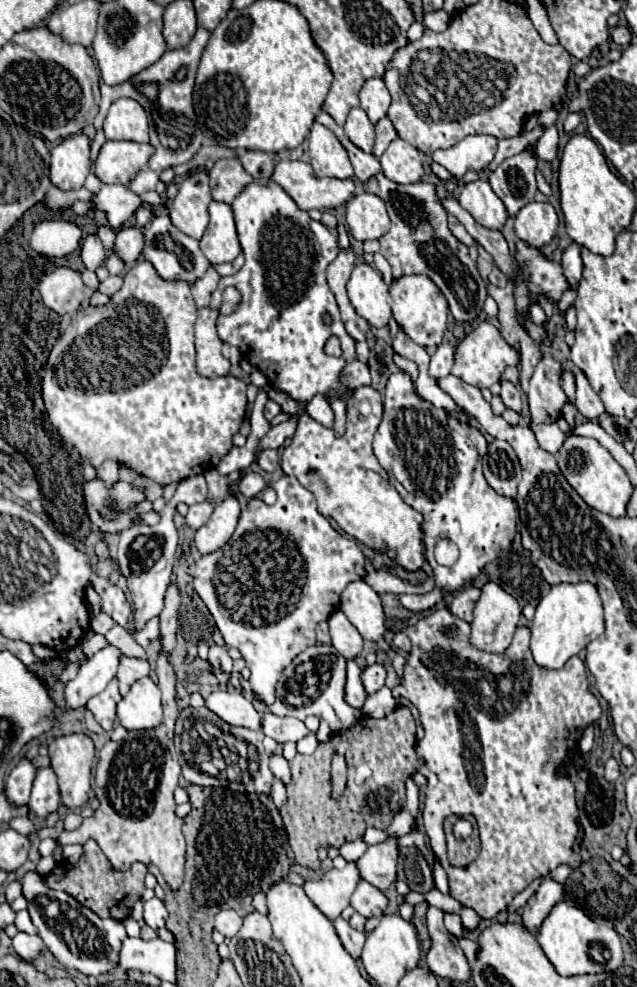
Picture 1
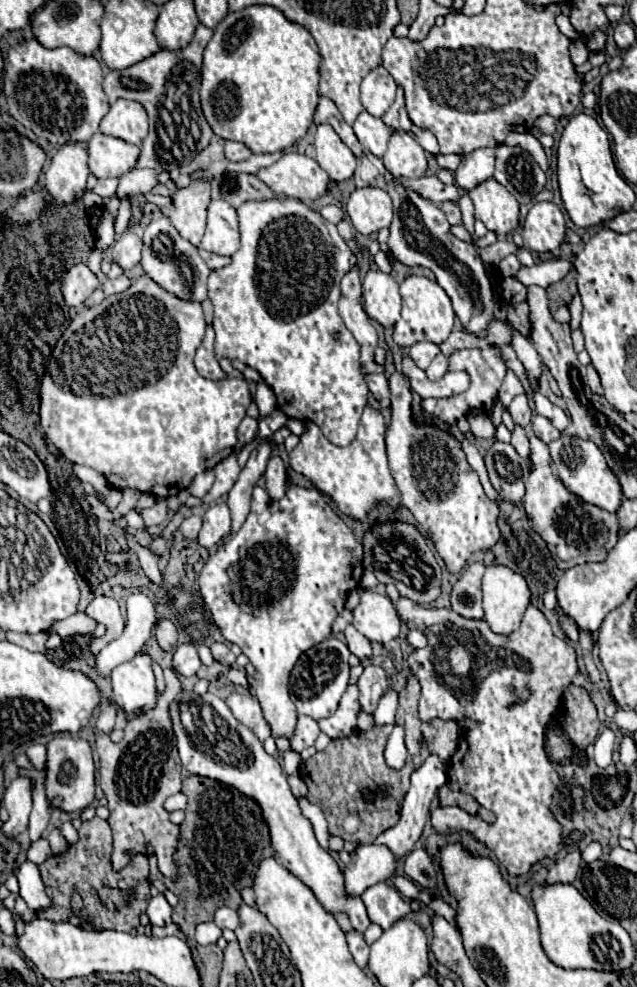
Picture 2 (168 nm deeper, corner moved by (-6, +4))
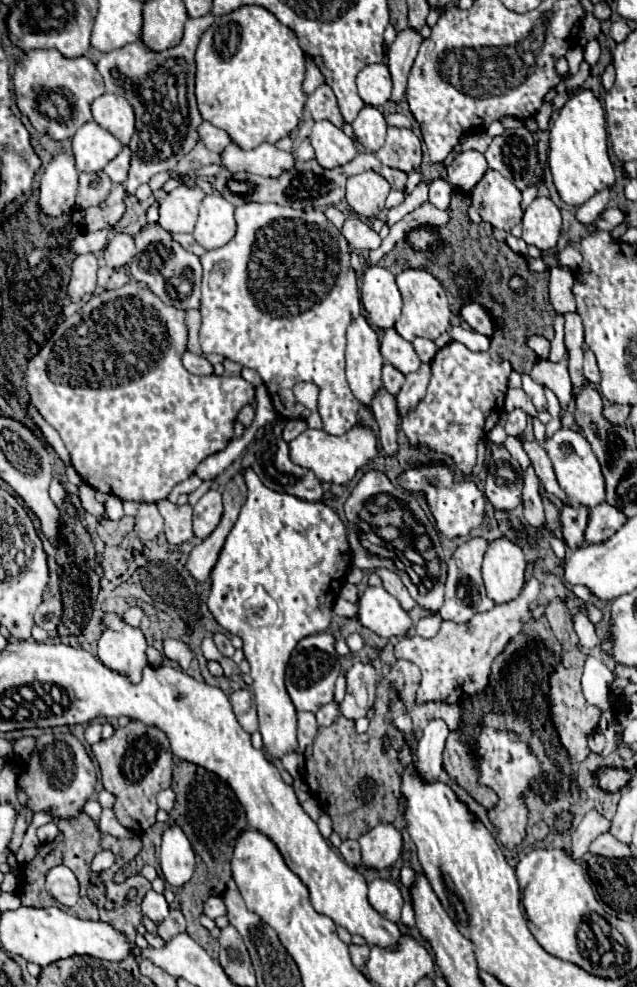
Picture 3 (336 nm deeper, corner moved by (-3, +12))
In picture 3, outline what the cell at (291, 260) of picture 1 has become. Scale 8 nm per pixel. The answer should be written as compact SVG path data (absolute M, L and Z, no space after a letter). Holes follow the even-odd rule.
M248 202L236 208L236 236L222 248L216 250L208 250L204 256L200 256L202 268L204 268L204 276L202 276L202 300L200 300L200 314L202 314L202 328L200 328L200 346L206 354L214 352L220 354L228 360L234 360L246 368L254 368L260 378L264 380L268 394L272 398L272 404L276 408L276 412L284 418L308 418L310 410L302 404L296 402L292 388L296 382L304 380L304 382L312 382L320 388L320 396L318 396L318 412L322 416L324 422L324 430L328 434L340 436L346 434L358 420L358 408L360 402L354 398L354 394L350 394L350 386L346 382L344 376L344 350L346 350L346 328L348 324L360 316L360 292L356 286L356 276L354 270L350 266L350 246L346 242L346 238L342 236L342 232L318 210L318 222L310 222L308 214L304 210L294 210L288 206L278 206L278 204L256 204L256 202Z

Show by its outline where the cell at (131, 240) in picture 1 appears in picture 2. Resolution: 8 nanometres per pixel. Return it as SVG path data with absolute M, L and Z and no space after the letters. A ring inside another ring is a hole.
M125 232L111 246L113 260L123 270L129 270L129 268L133 268L133 266L137 266L141 262L141 248L143 248L143 240L137 234L133 234L133 232Z

